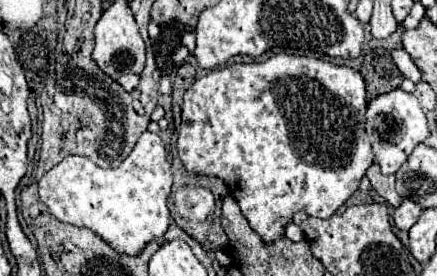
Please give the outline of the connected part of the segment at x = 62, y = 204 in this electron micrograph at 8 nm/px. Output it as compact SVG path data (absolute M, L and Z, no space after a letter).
M145 131L129 157L115 169L101 169L87 157L71 155L43 175L39 197L59 221L89 227L119 253L137 255L147 241L161 237L171 221L167 207L173 175L159 135Z

